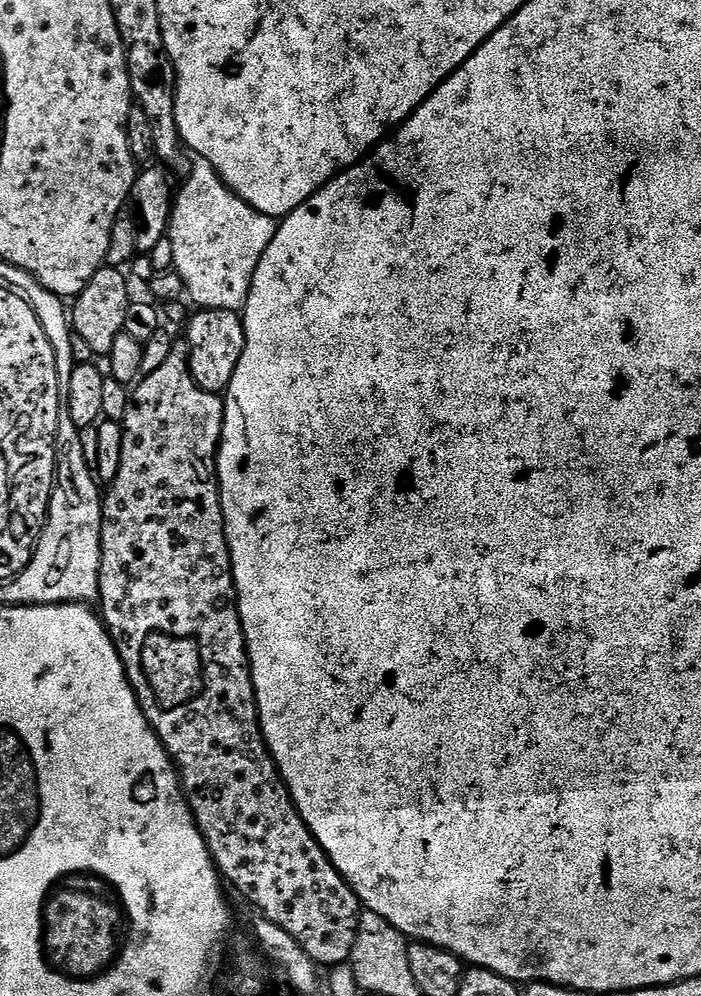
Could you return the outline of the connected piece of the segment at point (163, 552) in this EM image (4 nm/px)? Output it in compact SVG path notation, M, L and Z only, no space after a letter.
M176 342L170 350L170 356L158 370L143 377L131 389L128 409L122 421L122 462L118 466L118 474L114 482L107 485L102 496L104 521L100 535L100 598L99 611L105 628L112 635L118 654L128 672L128 681L136 691L140 709L148 719L148 724L156 732L162 746L168 751L168 757L176 765L180 778L180 787L192 811L192 817L200 828L202 838L210 850L216 870L229 885L233 884L254 907L260 911L263 919L274 922L274 926L282 926L302 950L318 966L326 966L331 970L340 964L347 964L354 950L354 942L358 936L359 920L362 905L354 890L344 881L342 874L330 862L330 858L322 850L322 846L314 838L312 831L301 818L292 795L284 785L280 769L276 767L274 758L268 753L268 744L260 729L256 715L256 695L252 685L252 667L248 664L248 647L244 641L244 627L240 621L240 611L236 605L236 583L232 577L232 559L224 533L224 515L220 505L220 482L216 479L216 453L220 450L220 435L224 425L224 401L215 392L202 390L198 382L194 382L188 370L188 345Z

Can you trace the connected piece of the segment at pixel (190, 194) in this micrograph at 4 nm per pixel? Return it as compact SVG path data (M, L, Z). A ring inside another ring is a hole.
M199 158L193 161L172 206L167 234L173 244L172 268L182 278L187 299L196 303L197 309L240 312L248 301L254 270L258 270L278 224L232 193L210 162Z

